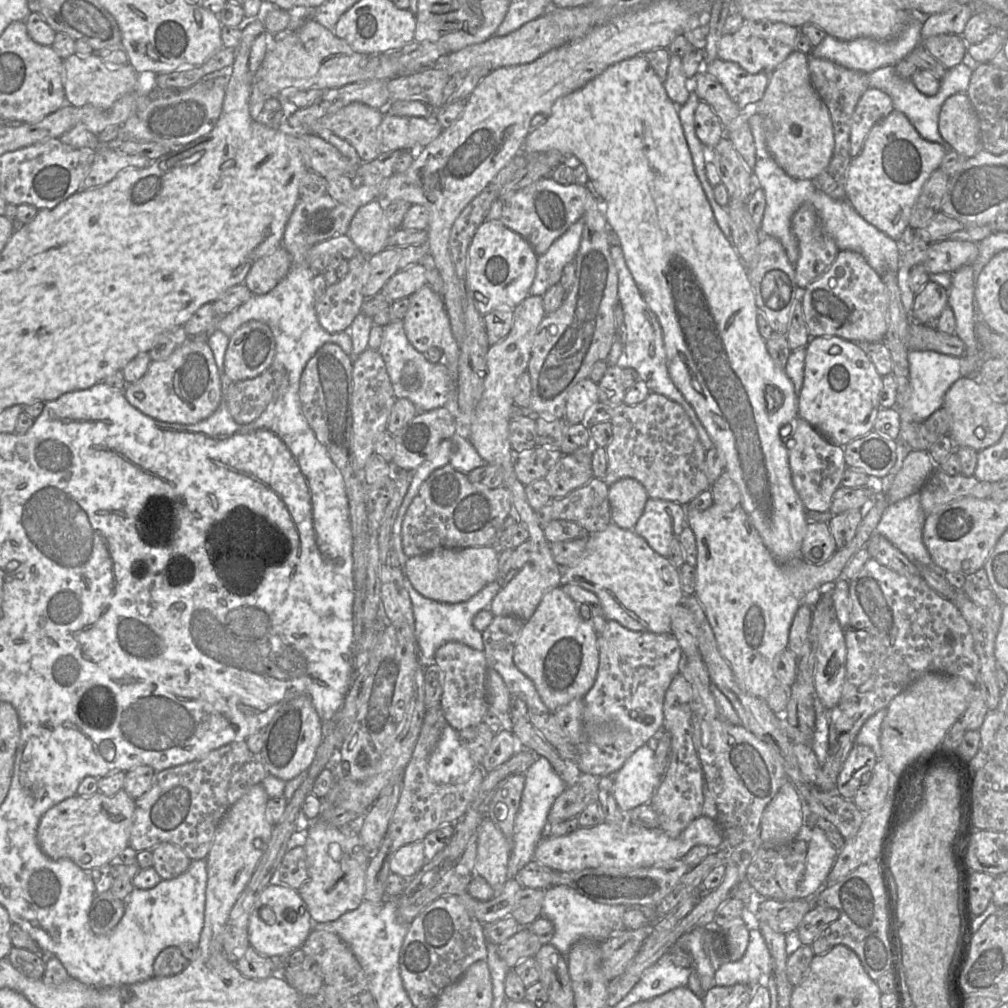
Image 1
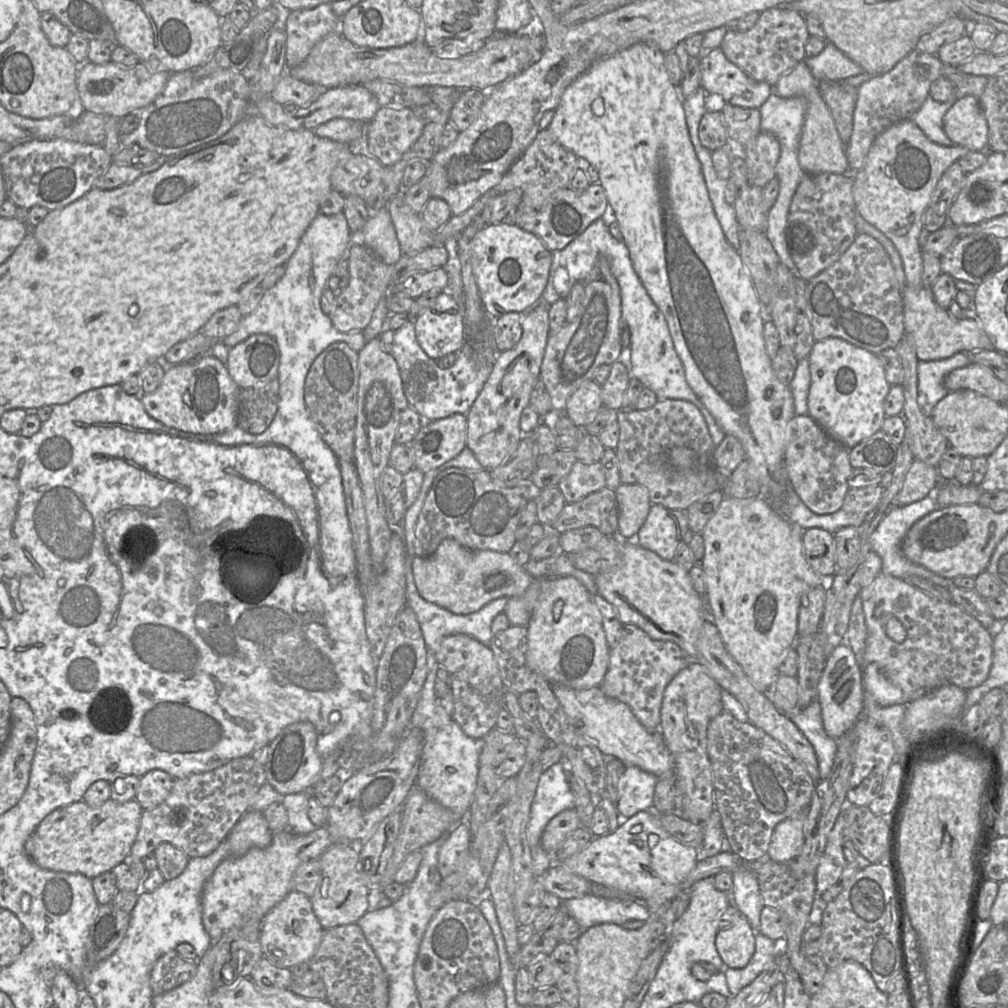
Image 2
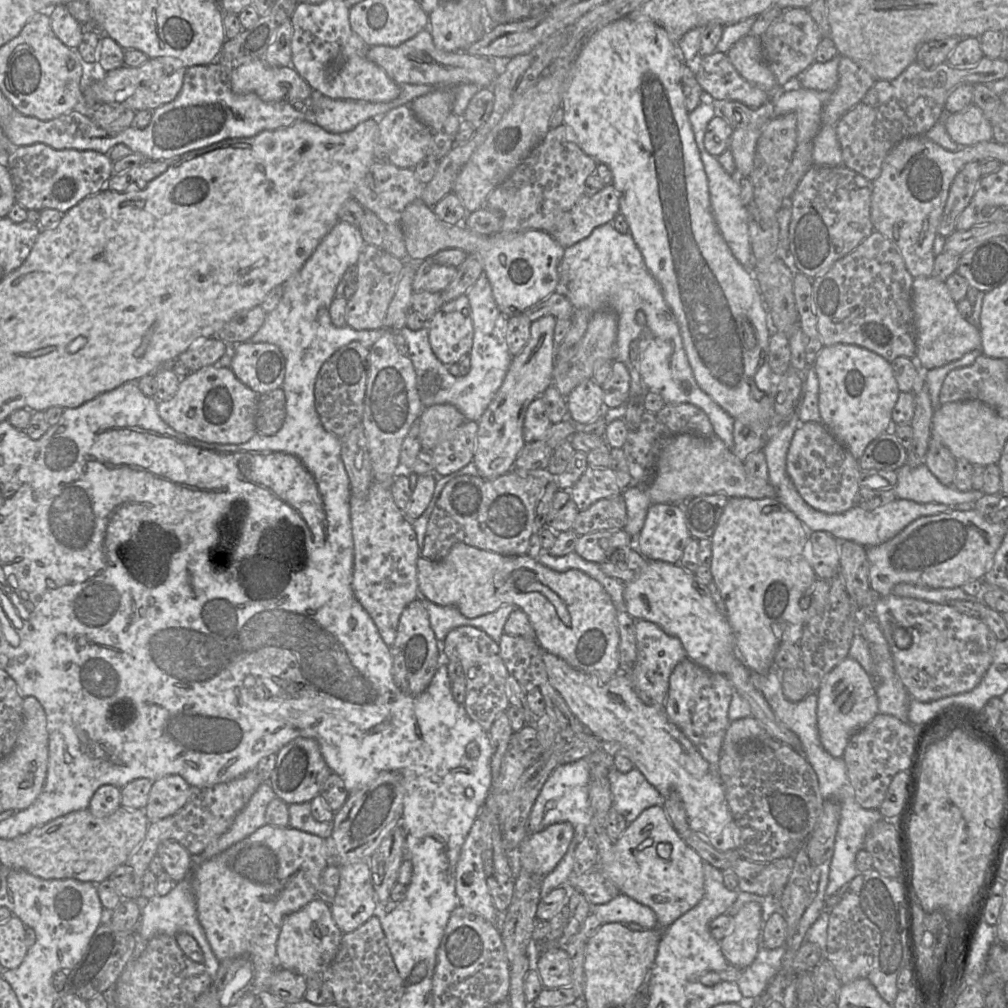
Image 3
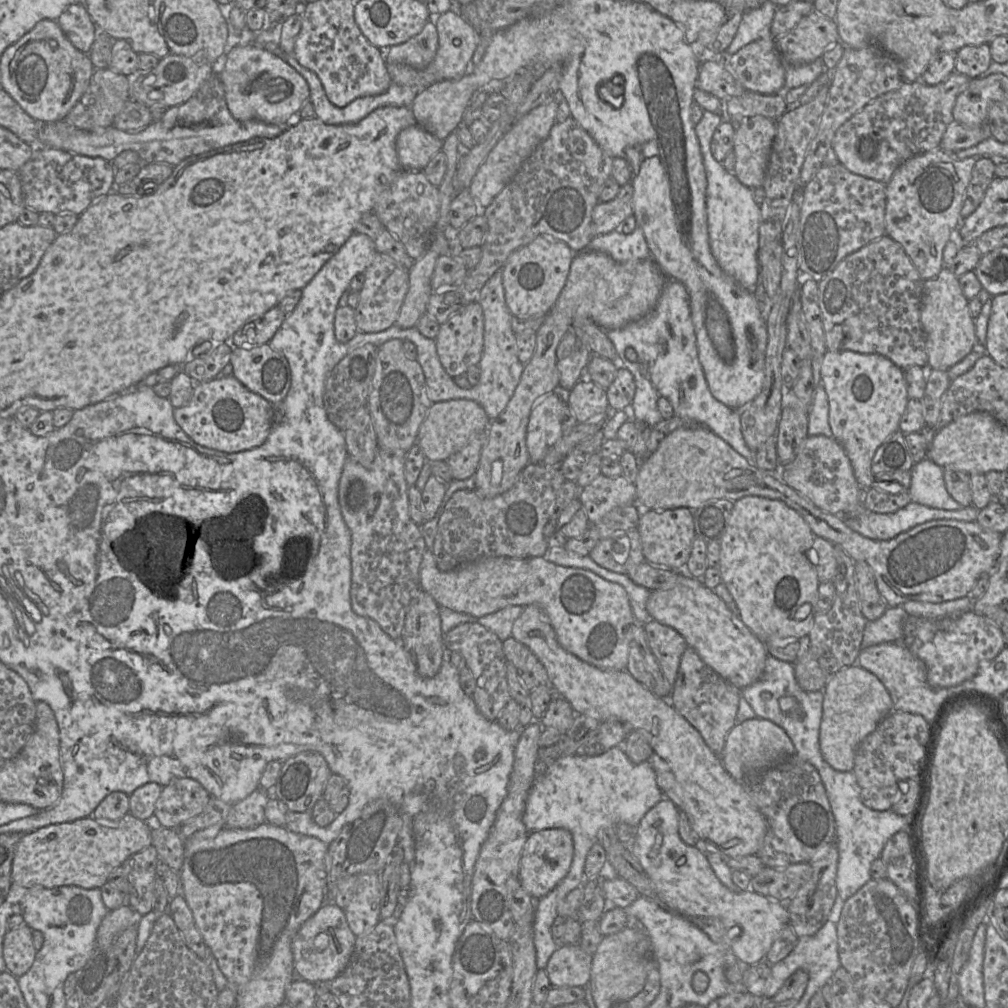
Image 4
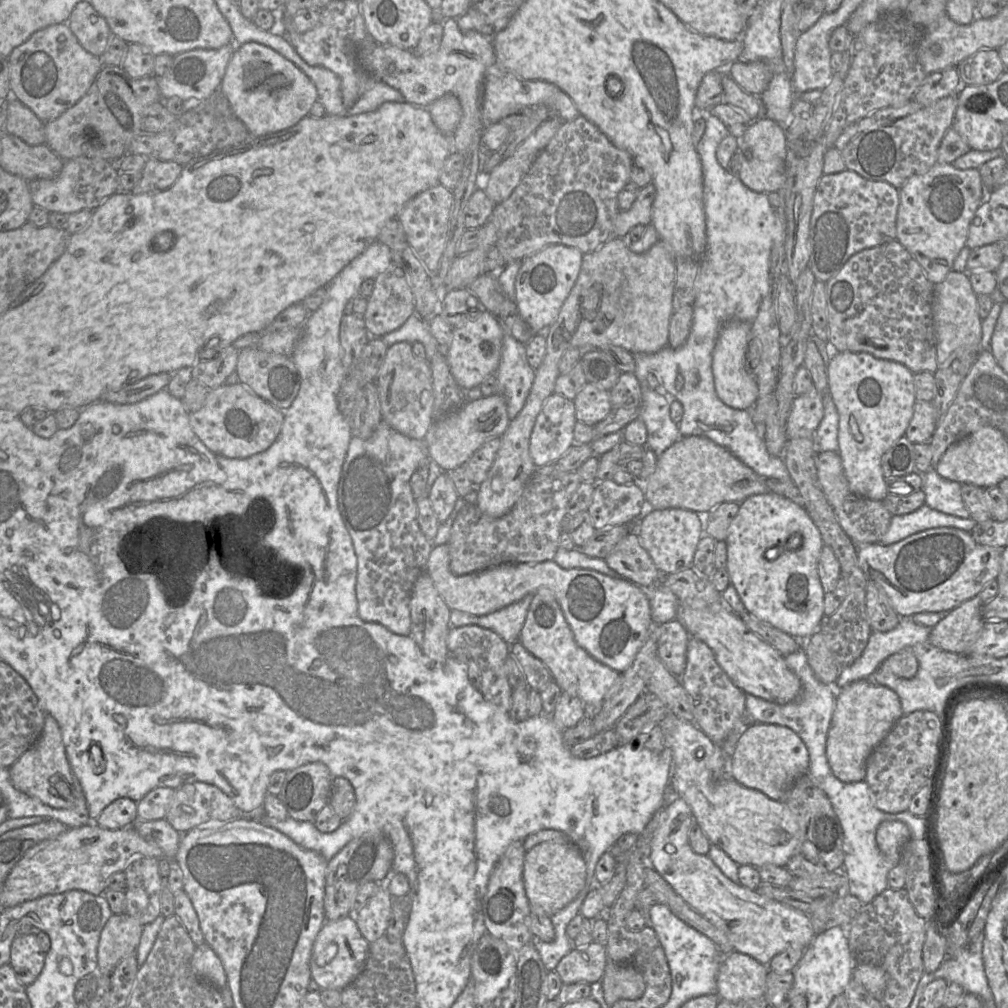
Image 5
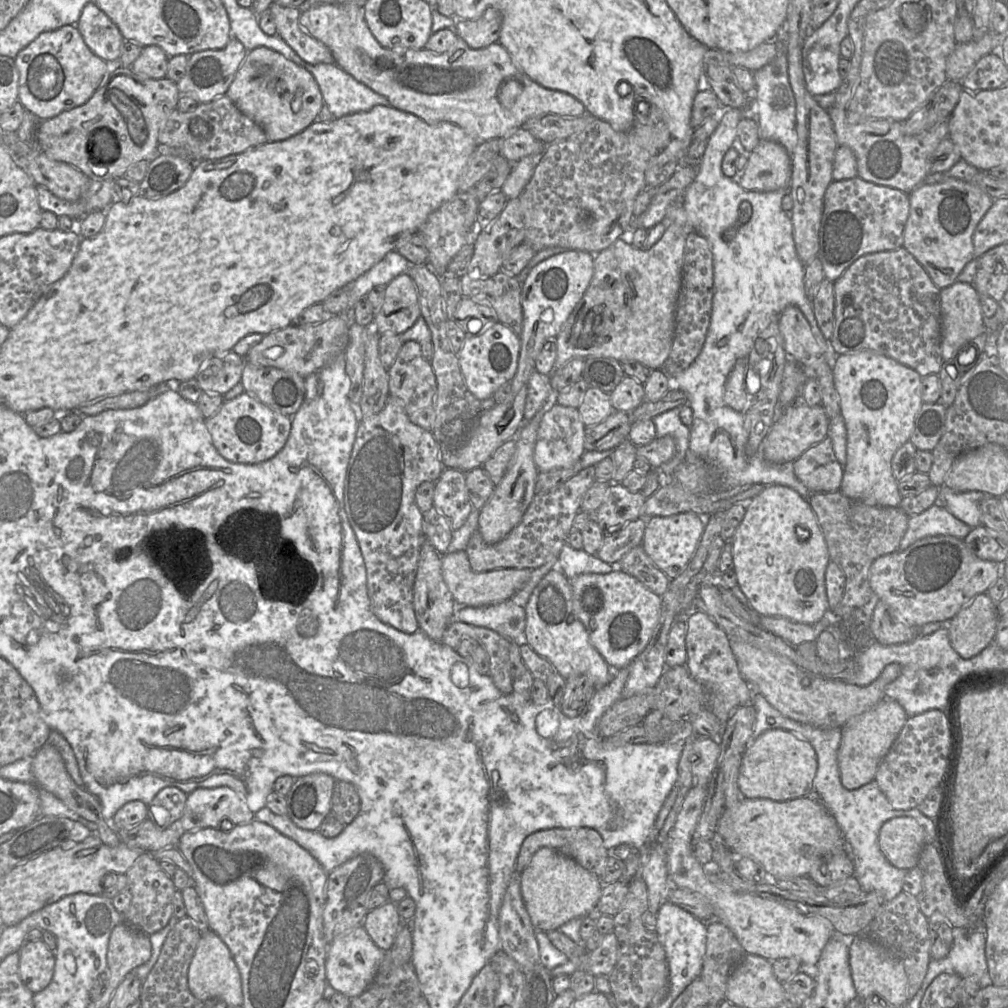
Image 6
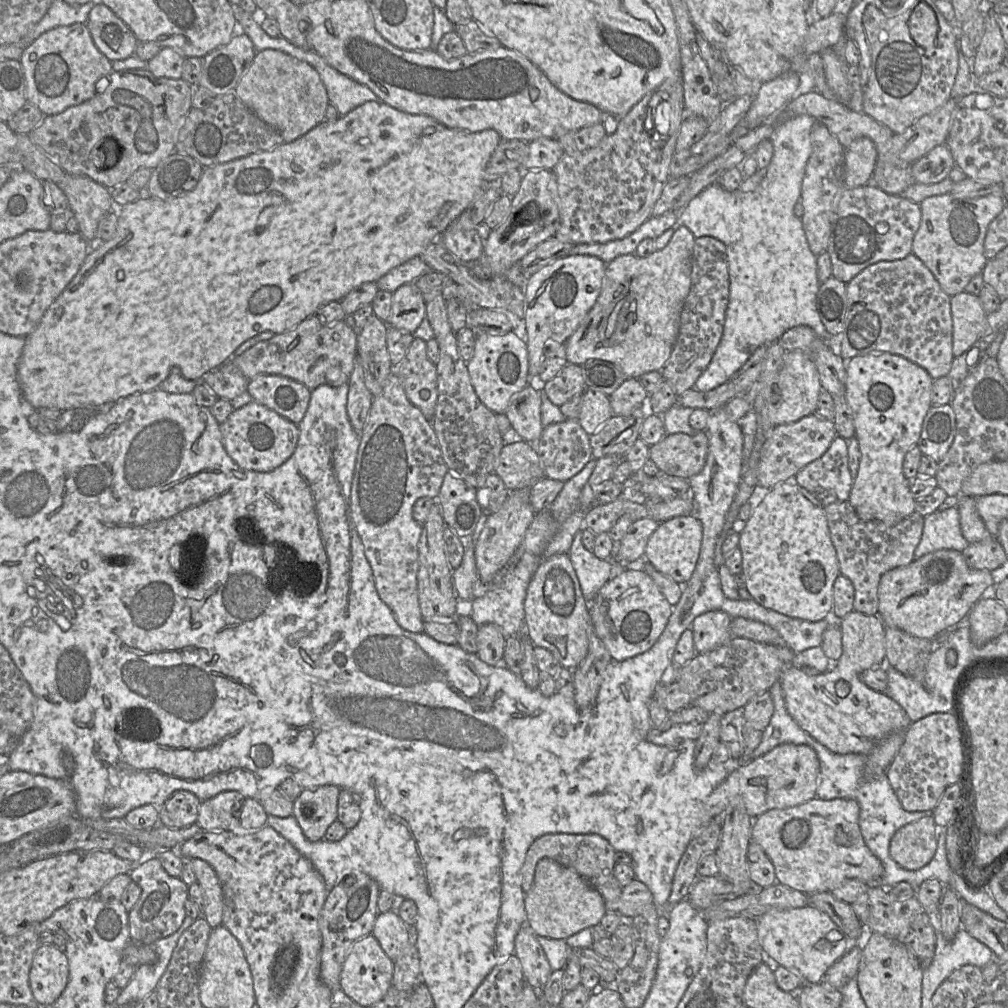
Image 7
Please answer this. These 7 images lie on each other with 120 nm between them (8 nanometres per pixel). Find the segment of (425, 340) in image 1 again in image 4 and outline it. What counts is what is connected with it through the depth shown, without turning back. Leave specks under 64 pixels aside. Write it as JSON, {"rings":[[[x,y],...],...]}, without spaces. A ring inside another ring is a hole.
{"rings":[[[472,301],[440,324],[435,338],[437,354],[445,371],[452,377],[463,375],[472,366],[478,366],[484,345],[484,317],[481,305]]]}

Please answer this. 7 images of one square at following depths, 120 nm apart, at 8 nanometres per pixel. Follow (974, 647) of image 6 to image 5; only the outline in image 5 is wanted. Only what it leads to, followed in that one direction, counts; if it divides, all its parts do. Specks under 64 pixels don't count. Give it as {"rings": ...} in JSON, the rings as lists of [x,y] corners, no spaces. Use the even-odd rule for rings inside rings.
{"rings":[[[975,596],[950,611],[932,627],[932,645],[956,654],[969,654],[969,648],[979,638],[986,620],[982,615],[982,600]]]}

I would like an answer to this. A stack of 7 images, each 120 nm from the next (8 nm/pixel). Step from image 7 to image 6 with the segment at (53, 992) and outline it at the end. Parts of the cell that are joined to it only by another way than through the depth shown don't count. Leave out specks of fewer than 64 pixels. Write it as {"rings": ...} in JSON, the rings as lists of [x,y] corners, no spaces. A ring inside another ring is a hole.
{"rings":[[[26,941],[19,952],[19,972],[24,985],[33,993],[44,990],[52,981],[55,955],[39,941]]]}

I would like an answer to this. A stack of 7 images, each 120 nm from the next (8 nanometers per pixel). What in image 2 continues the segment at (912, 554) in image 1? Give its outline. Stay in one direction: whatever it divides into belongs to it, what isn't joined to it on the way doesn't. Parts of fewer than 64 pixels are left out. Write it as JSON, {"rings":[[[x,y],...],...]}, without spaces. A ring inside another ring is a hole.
{"rings":[[[928,495],[919,501],[901,507],[893,507],[889,510],[869,538],[871,550],[876,552],[882,560],[882,573],[900,579],[918,576],[946,589],[954,585],[951,579],[939,576],[927,568],[910,561],[902,552],[902,542],[909,529],[918,520],[937,508],[933,495]]]}

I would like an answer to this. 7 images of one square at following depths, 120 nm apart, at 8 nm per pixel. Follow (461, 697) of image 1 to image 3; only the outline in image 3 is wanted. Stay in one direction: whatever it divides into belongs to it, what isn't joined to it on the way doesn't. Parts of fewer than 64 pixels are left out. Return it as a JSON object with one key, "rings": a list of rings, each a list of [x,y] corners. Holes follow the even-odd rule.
{"rings":[[[472,626],[451,630],[441,643],[444,661],[461,664],[466,681],[463,706],[468,716],[489,731],[496,718],[510,706],[507,691],[508,670],[500,656],[499,644],[484,631]]]}

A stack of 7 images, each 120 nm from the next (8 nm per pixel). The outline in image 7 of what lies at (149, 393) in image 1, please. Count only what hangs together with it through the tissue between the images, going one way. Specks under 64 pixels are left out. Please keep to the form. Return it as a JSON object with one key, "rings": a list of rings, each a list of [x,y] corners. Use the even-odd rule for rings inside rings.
{"rings":[[[254,400],[234,409],[228,418],[219,424],[219,431],[225,451],[238,466],[262,473],[270,472],[286,462],[294,453],[299,438],[298,425]]]}

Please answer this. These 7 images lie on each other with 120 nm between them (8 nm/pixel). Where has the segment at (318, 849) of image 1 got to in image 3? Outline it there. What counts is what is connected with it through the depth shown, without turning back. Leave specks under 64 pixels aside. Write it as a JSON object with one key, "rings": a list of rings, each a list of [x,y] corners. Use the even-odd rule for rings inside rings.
{"rings":[[[367,861],[337,868],[340,872],[340,882],[330,909],[337,927],[344,934],[353,932],[370,919],[376,903]]]}

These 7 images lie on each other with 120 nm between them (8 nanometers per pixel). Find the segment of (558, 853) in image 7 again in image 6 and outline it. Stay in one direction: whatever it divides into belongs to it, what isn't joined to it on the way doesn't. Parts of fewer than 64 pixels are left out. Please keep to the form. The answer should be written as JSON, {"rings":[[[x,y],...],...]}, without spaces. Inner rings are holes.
{"rings":[[[554,828],[530,834],[522,843],[515,873],[519,873],[519,876],[521,876],[532,856],[541,848],[551,848],[571,857],[599,879],[602,879],[606,872],[609,849],[602,836],[592,828]]]}

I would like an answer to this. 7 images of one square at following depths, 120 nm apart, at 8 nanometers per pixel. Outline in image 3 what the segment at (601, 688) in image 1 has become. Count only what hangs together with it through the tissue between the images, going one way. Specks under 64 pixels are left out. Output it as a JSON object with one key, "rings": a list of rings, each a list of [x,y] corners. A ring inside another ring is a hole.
{"rings":[[[635,620],[637,657],[628,675],[640,699],[649,705],[663,706],[668,695],[669,679],[676,665],[686,657],[686,652],[675,637],[665,633],[647,620]]]}

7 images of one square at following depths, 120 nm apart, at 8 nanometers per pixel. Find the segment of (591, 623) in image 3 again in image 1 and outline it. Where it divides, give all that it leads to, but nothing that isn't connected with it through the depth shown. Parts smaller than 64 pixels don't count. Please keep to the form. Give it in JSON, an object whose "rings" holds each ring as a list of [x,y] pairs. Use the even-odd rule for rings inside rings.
{"rings":[[[490,546],[436,548],[408,558],[404,574],[422,596],[441,603],[455,604],[469,600],[498,577],[498,550]],[[560,585],[545,593],[534,614],[524,622],[515,643],[513,661],[532,680],[549,710],[555,711],[576,698],[583,698],[593,686],[599,666],[597,635],[579,616],[576,602]]]}

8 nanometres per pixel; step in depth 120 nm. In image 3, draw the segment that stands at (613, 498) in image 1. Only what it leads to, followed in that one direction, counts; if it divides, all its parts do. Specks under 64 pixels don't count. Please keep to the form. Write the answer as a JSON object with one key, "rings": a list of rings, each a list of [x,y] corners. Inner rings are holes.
{"rings":[[[632,484],[621,493],[627,512],[627,522],[623,530],[631,536],[637,536],[646,518],[649,506],[652,504],[643,486]]]}

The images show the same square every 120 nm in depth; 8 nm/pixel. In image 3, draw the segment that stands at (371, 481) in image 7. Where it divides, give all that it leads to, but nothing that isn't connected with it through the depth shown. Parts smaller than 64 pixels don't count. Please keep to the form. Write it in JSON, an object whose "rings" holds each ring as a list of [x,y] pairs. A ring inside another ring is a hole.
{"rings":[[[373,481],[364,498],[350,496],[353,536],[353,593],[370,615],[384,643],[391,647],[403,610],[418,599],[417,560],[420,549],[412,527],[392,496],[391,487]]]}

